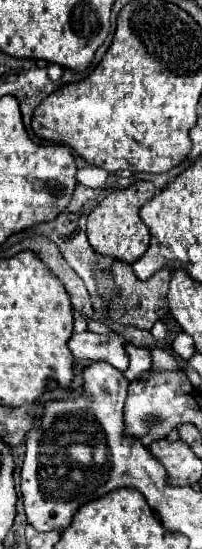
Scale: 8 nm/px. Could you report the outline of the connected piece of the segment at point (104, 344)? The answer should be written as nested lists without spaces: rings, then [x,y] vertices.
[[[92,332],[72,334],[68,340],[68,348],[76,362],[90,362],[90,360],[106,360],[118,370],[128,368],[128,354],[124,350],[124,338],[120,334],[114,336],[100,336]]]

